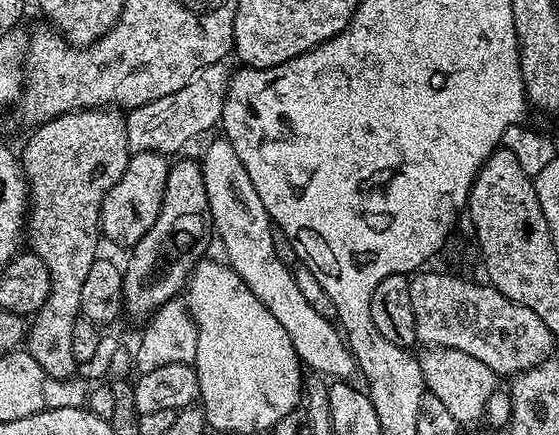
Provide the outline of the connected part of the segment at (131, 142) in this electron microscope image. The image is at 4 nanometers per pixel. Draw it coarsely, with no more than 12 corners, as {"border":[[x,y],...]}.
{"border":[[232,70],[126,114],[128,148],[167,157],[223,119]]}

